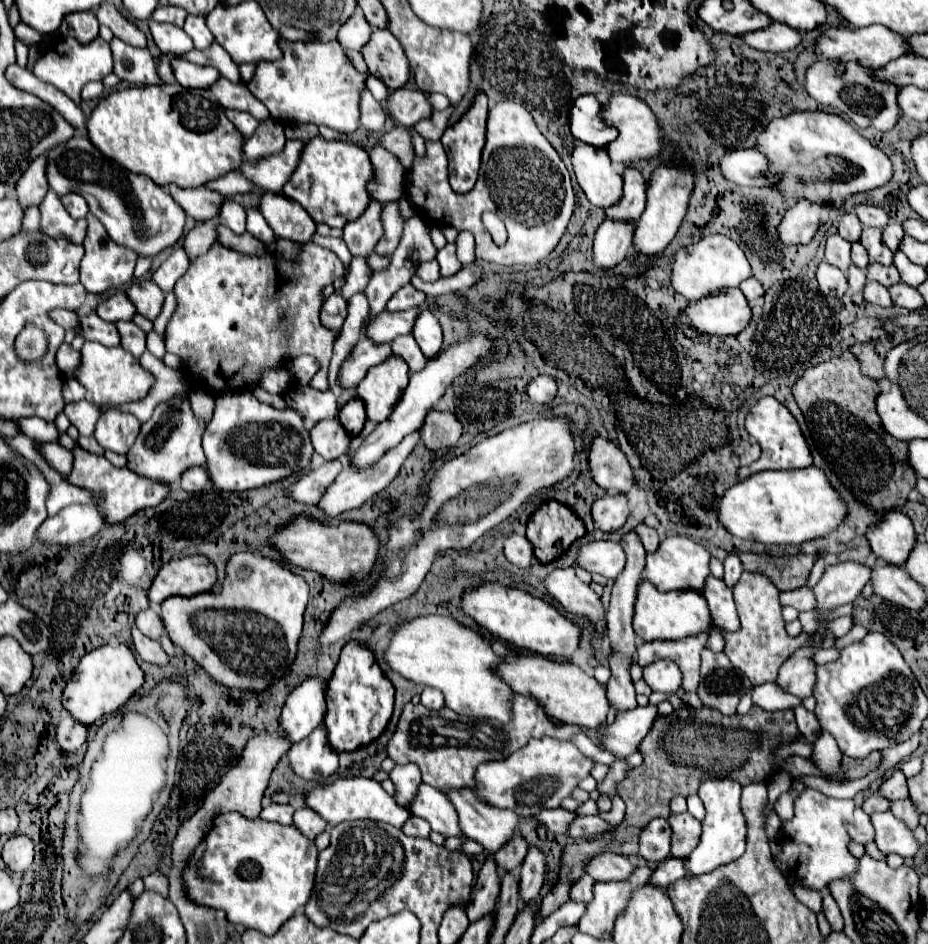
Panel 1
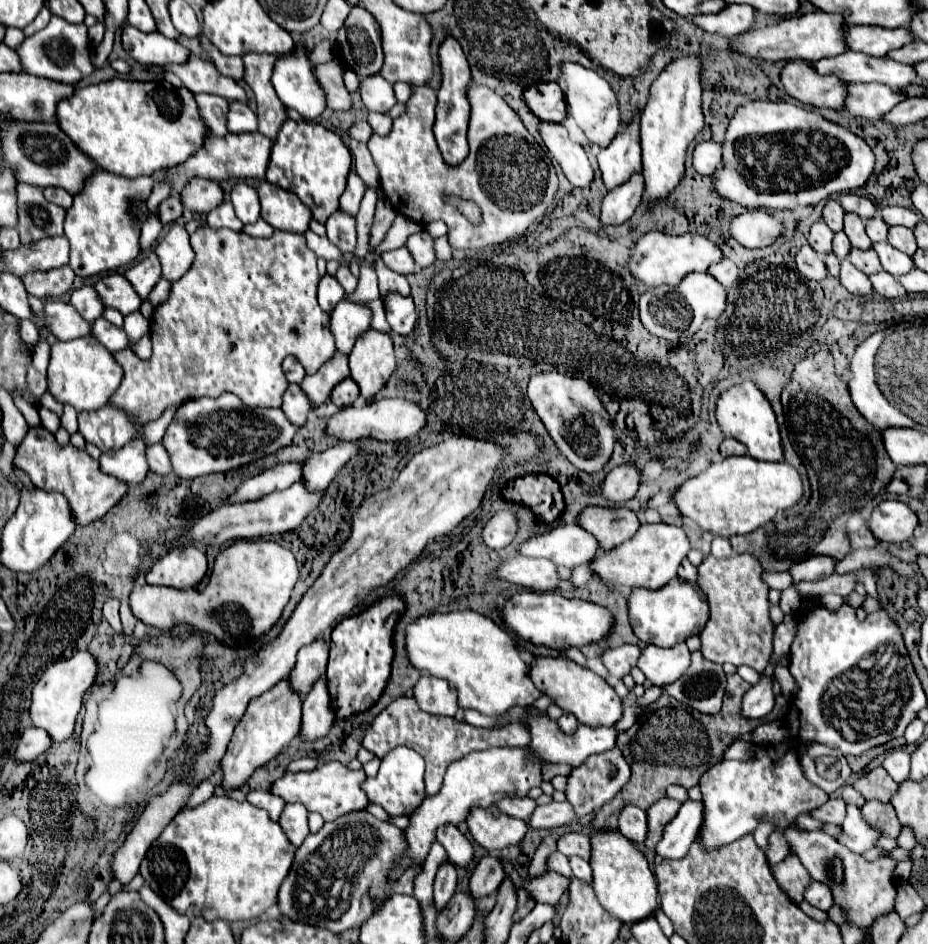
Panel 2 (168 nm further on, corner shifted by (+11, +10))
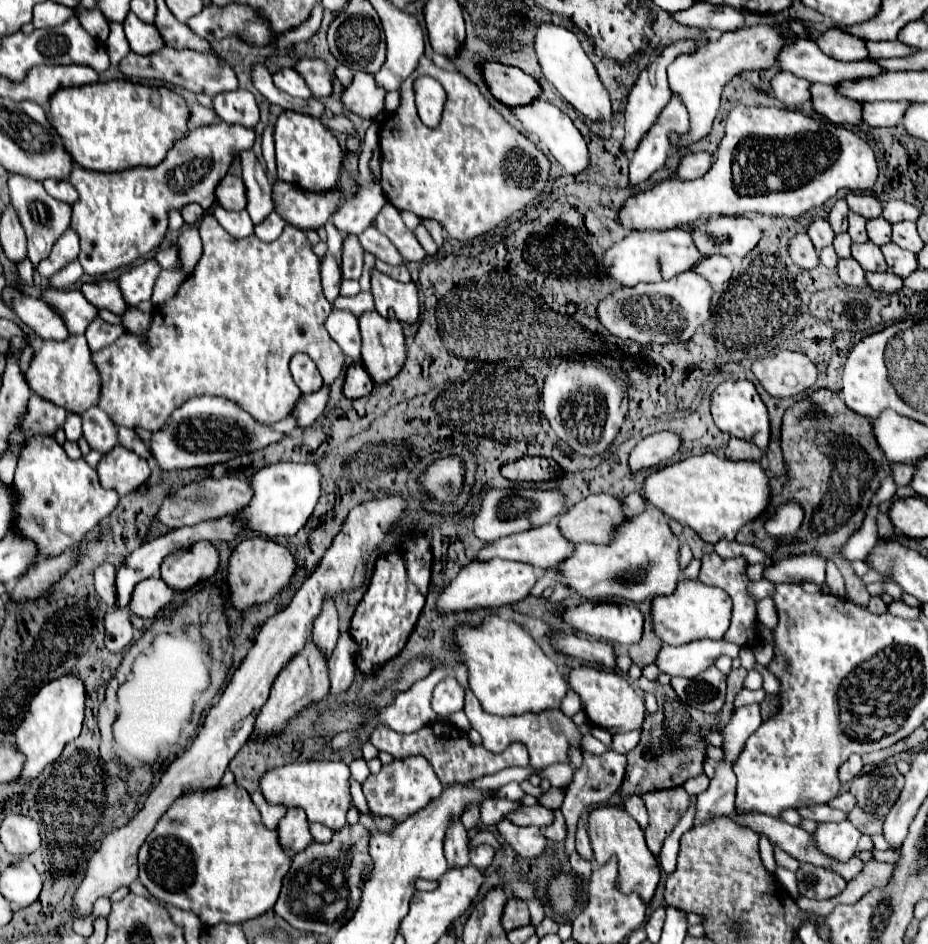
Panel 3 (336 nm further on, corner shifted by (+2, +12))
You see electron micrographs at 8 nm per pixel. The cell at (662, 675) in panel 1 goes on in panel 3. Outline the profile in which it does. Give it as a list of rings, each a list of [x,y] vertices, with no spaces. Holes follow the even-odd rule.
[[[696,640],[684,646],[670,646],[664,644],[658,652],[656,666],[660,672],[670,676],[682,676],[682,678],[694,678],[706,668],[714,664],[714,660],[720,654],[728,654],[730,658],[736,658],[740,648],[736,644],[724,642],[724,640]]]

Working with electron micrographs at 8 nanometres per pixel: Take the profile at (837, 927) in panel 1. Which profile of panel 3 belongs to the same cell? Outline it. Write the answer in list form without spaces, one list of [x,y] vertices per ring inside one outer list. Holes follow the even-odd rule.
[[[802,864],[796,872],[796,878],[798,878],[800,894],[814,900],[834,898],[846,888],[846,882],[840,876],[836,876],[832,870],[818,868],[812,864]]]

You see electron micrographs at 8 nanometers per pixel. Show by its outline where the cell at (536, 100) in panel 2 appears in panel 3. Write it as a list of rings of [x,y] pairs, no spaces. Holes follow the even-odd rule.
[[[486,64],[484,66],[484,78],[486,84],[490,86],[490,92],[494,98],[508,106],[518,106],[518,104],[530,104],[540,98],[542,88],[538,80],[528,76],[516,66],[504,66],[504,64]]]

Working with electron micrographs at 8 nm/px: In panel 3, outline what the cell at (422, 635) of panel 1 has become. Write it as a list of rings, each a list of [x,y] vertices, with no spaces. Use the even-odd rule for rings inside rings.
[[[500,616],[486,618],[490,618],[486,624],[454,626],[448,644],[458,660],[466,664],[466,670],[470,672],[468,688],[480,700],[482,708],[498,716],[558,708],[560,700],[568,692],[568,682],[558,672],[556,664],[542,652],[536,640],[522,626],[502,620]]]

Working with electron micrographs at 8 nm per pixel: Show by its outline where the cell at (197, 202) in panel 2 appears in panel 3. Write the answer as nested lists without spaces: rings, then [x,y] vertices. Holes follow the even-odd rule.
[[[226,174],[216,188],[216,204],[226,210],[242,210],[246,206],[246,188],[242,178]]]

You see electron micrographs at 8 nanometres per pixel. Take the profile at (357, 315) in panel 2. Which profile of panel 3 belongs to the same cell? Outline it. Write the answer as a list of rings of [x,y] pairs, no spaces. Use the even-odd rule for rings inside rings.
[[[332,310],[326,320],[326,330],[348,358],[360,362],[360,330],[358,318],[352,312]]]

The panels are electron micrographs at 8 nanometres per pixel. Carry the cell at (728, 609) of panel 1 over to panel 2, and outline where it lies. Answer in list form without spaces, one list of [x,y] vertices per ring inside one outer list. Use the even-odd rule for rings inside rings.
[[[685,558],[685,560],[679,564],[677,576],[683,578],[683,580],[687,580],[687,582],[695,582],[695,580],[697,580],[697,568],[691,566],[691,562]]]

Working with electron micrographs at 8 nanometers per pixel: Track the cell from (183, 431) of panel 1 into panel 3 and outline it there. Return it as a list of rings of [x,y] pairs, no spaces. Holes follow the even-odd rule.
[[[120,444],[104,454],[96,470],[100,476],[100,484],[104,488],[114,488],[120,496],[130,494],[150,476],[148,462],[138,458],[128,448],[122,448]]]

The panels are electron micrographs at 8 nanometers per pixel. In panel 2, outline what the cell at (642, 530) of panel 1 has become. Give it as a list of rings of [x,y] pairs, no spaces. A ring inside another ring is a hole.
[[[585,506],[577,518],[577,524],[595,536],[601,550],[619,546],[639,528],[639,520],[633,510],[603,506]]]

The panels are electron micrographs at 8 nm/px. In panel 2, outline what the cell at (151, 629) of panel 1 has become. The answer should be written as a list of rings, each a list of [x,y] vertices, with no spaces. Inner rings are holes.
[[[121,600],[121,610],[119,610],[119,614],[121,614],[121,626],[123,626],[123,636],[127,638],[127,636],[131,636],[133,634],[133,626],[135,626],[135,618],[133,618],[133,612],[129,610],[129,604],[127,604],[127,600]]]

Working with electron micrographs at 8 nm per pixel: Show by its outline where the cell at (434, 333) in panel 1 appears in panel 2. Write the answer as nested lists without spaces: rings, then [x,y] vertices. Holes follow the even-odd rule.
[[[389,292],[383,296],[383,306],[387,314],[387,322],[393,332],[407,336],[413,332],[417,324],[417,312],[411,296],[401,296],[399,292]]]

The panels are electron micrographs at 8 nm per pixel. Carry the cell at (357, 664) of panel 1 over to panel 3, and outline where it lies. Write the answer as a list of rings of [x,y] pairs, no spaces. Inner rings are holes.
[[[424,536],[408,540],[404,552],[390,554],[376,562],[370,588],[358,604],[350,626],[350,636],[360,648],[360,652],[356,654],[356,668],[364,676],[374,674],[388,660],[398,656],[404,644],[408,642],[408,636],[418,620],[418,614],[422,612],[428,594],[430,564],[430,544]]]

